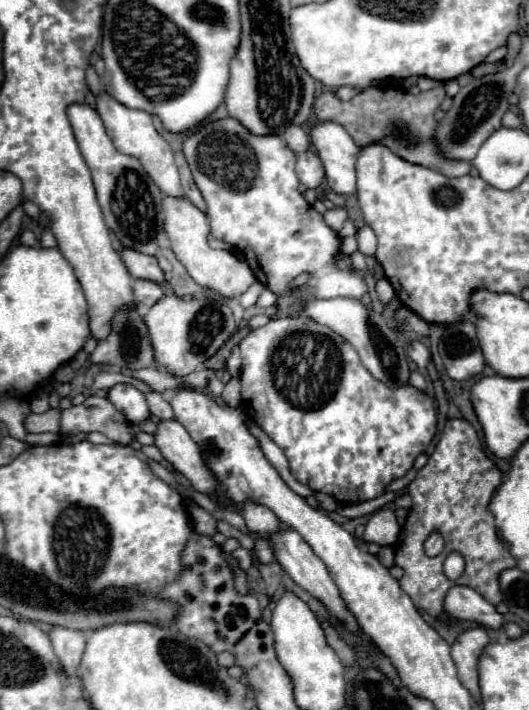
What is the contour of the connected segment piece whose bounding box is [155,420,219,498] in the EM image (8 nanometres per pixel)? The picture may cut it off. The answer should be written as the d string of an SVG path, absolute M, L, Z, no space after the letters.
M159 422L155 446L175 466L175 470L191 482L197 492L215 498L215 492L219 492L219 488L215 488L215 476L211 476L211 472L203 468L203 456L199 456L199 446L191 440L189 432L179 422Z

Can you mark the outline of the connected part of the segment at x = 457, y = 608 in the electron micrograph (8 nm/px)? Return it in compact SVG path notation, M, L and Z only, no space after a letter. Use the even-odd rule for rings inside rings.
M453 586L445 596L445 610L449 616L465 622L477 622L483 628L499 630L505 626L505 616L495 610L483 596L473 588Z

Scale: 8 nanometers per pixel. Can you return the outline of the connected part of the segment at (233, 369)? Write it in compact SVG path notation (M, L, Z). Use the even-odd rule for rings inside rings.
M235 346L231 350L231 356L227 358L227 370L231 372L231 376L239 376L239 368L241 368L241 358L239 358L239 348Z

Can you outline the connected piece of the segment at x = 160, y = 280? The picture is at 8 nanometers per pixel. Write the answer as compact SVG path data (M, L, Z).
M121 248L121 258L133 278L151 280L151 282L165 286L165 274L153 256L147 256L147 254L129 250L129 248Z

